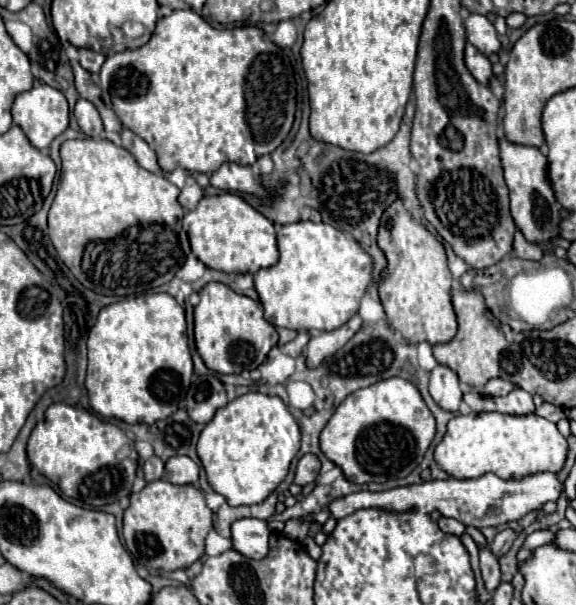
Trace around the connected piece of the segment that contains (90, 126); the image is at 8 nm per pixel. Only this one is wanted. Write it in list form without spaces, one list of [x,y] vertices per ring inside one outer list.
[[[79,98],[77,104],[75,104],[75,110],[73,110],[81,130],[91,136],[91,138],[101,138],[101,132],[103,132],[103,124],[101,124],[101,118],[99,118],[99,112],[97,108],[85,100],[85,98]]]

